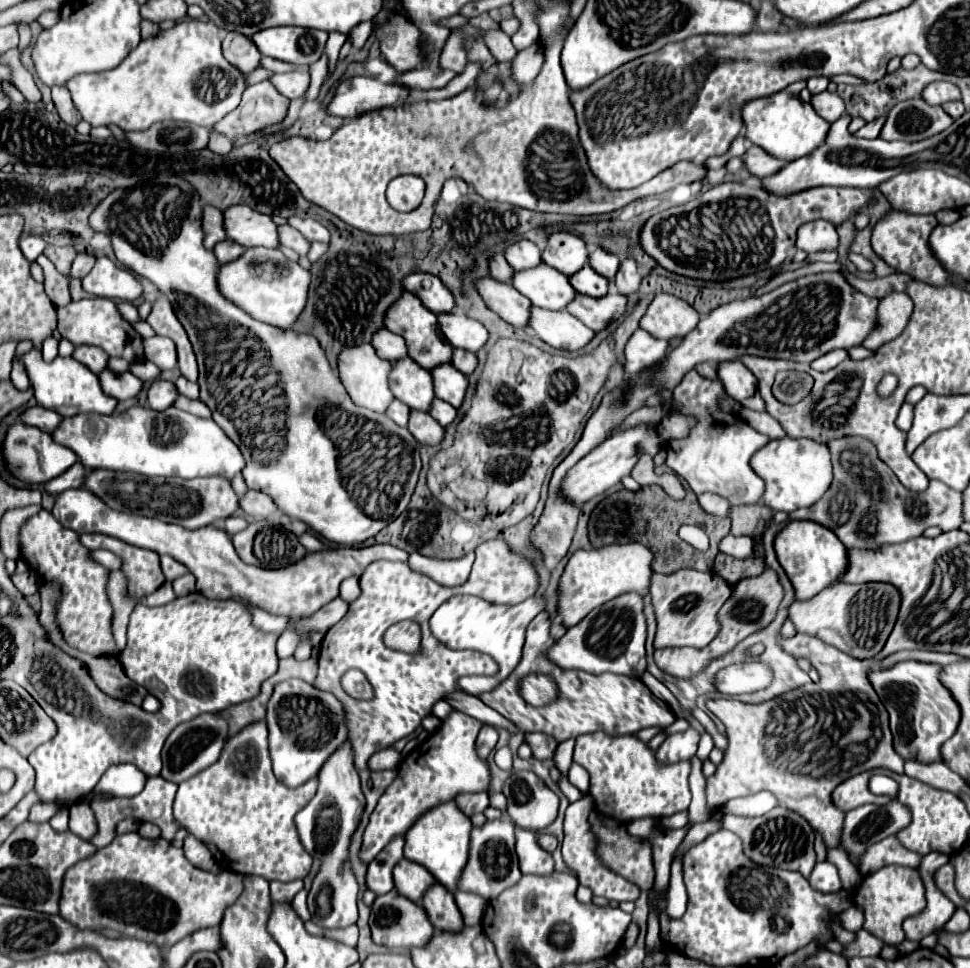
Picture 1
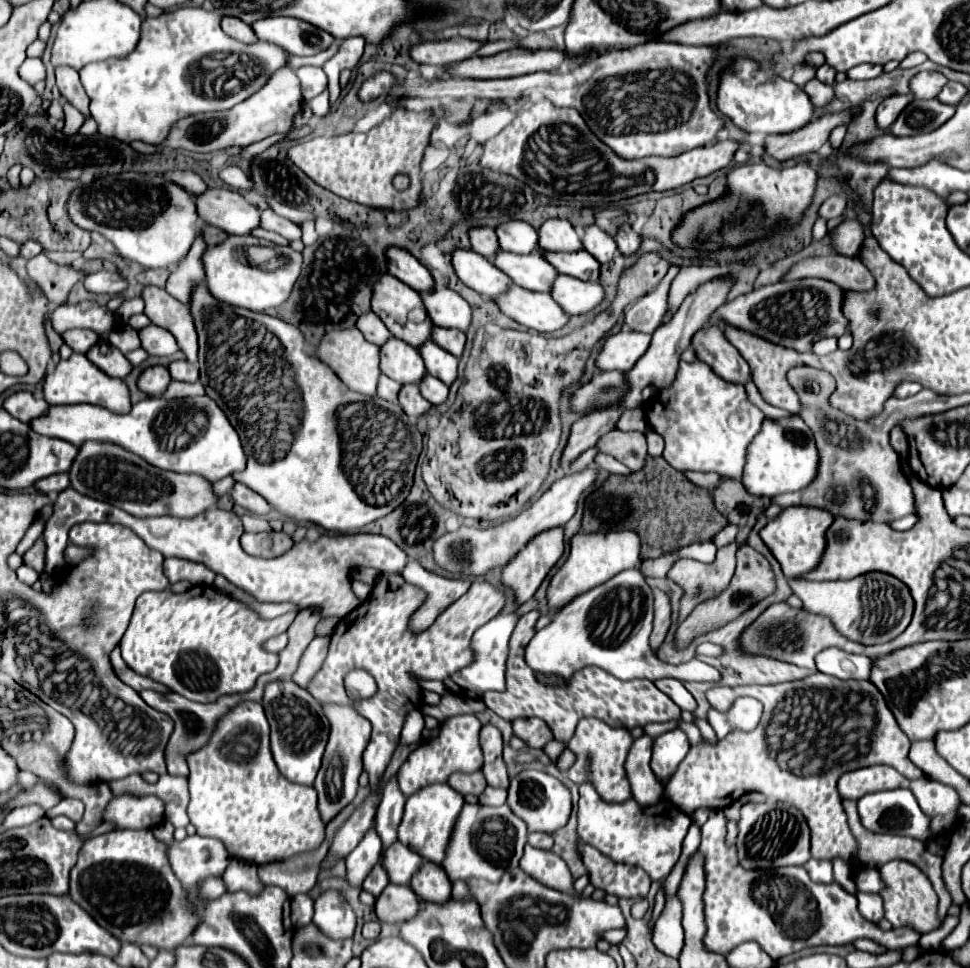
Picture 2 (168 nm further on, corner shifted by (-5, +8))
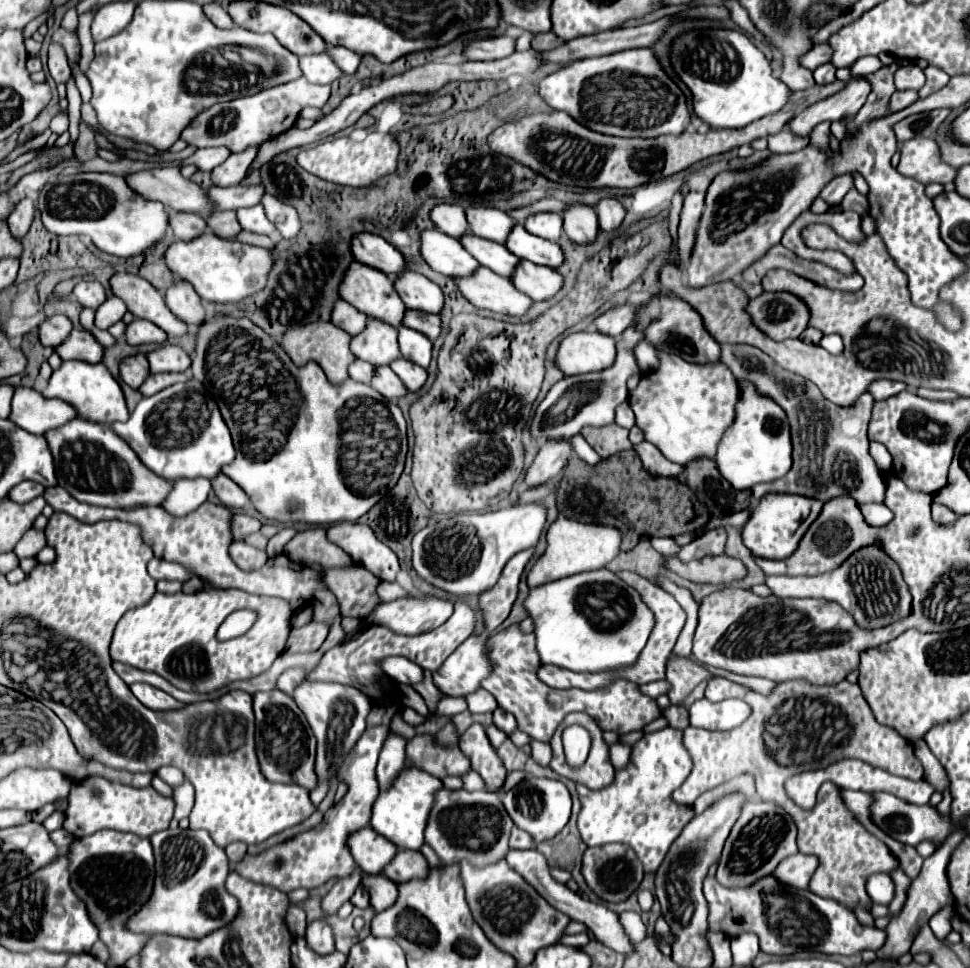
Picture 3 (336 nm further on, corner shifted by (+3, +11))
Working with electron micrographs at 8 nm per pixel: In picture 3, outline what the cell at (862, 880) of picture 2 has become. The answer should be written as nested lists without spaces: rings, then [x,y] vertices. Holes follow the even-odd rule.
[[[874,874],[868,884],[866,884],[866,890],[872,898],[874,904],[884,904],[888,906],[894,898],[894,882],[888,874]]]

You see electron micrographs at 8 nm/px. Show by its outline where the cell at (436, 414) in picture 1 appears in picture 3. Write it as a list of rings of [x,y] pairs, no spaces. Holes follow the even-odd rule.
[[[404,358],[390,362],[390,368],[398,374],[398,378],[404,382],[404,386],[410,392],[416,392],[426,382],[426,370],[420,366],[414,366],[414,362],[408,362]]]

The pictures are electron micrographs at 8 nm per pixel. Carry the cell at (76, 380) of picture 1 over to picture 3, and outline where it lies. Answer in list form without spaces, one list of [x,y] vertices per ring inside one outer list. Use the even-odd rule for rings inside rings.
[[[80,360],[62,362],[62,366],[52,372],[52,378],[42,394],[44,398],[60,398],[68,402],[76,410],[78,418],[84,418],[84,420],[92,420],[98,424],[114,424],[114,422],[128,420],[128,408],[126,408],[120,384],[112,378],[112,374],[100,362],[98,364],[88,364]]]

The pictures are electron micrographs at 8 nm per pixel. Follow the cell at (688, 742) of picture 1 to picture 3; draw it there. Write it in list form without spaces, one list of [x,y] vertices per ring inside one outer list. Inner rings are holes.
[[[662,728],[652,734],[644,734],[632,746],[630,762],[626,768],[616,770],[616,778],[602,790],[590,790],[578,784],[578,796],[582,810],[578,814],[578,830],[588,846],[602,846],[620,842],[632,846],[644,864],[644,872],[656,872],[670,848],[670,842],[678,838],[682,826],[694,816],[692,806],[676,804],[670,796],[682,786],[692,772],[692,758],[682,744],[682,730]]]

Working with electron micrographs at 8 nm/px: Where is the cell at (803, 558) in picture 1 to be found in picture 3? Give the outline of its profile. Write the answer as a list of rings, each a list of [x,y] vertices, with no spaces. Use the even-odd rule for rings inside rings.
[[[798,494],[762,496],[760,502],[756,504],[756,508],[750,510],[750,518],[744,524],[744,530],[742,530],[744,546],[750,548],[750,552],[760,558],[770,558],[770,560],[788,558],[796,550],[796,546],[798,546],[800,538],[804,536],[804,532],[808,530],[808,526],[818,518],[822,506],[824,504],[820,500],[808,498],[808,496],[798,496]]]

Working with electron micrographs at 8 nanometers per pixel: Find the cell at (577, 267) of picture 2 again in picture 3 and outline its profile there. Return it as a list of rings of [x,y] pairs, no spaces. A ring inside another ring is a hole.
[[[514,224],[506,244],[504,244],[512,254],[516,254],[520,260],[530,260],[540,266],[550,266],[558,268],[564,262],[562,248],[556,242],[538,238],[534,234],[528,234],[522,224]]]

